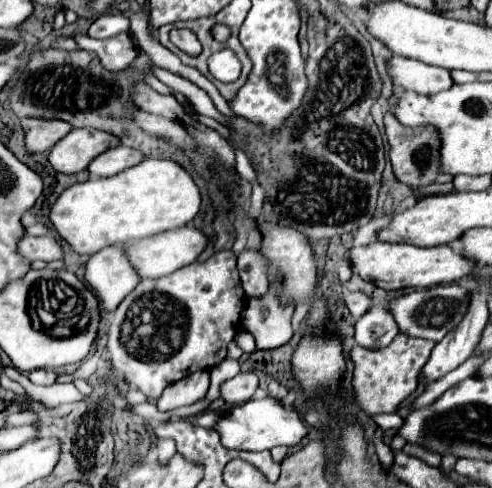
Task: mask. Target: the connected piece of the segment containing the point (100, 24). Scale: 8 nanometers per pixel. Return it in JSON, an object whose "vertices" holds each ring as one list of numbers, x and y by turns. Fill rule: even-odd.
{"vertices":[[99,16,91,28,89,28,89,36,97,38,97,40,105,40,111,36,117,36,119,32,127,32,129,30,129,20,125,16]]}

